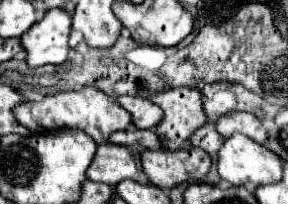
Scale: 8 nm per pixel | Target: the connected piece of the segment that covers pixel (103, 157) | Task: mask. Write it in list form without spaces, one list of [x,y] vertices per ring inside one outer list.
[[[116,144],[98,146],[94,160],[86,170],[86,178],[92,182],[104,182],[112,188],[126,178],[136,180],[140,184],[148,184],[148,178],[142,172],[142,166],[138,170],[132,152],[126,146],[116,146]]]

